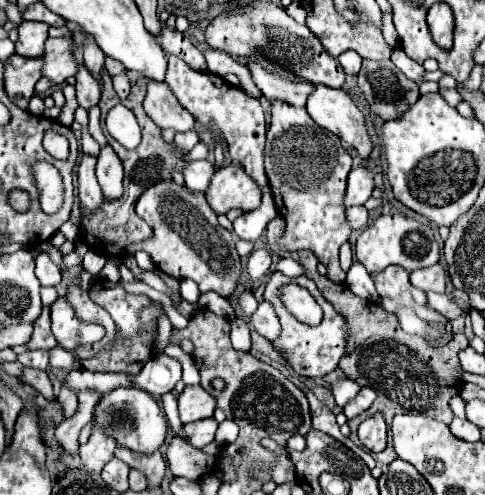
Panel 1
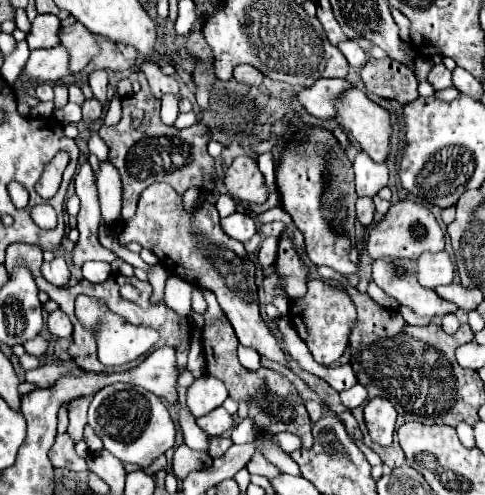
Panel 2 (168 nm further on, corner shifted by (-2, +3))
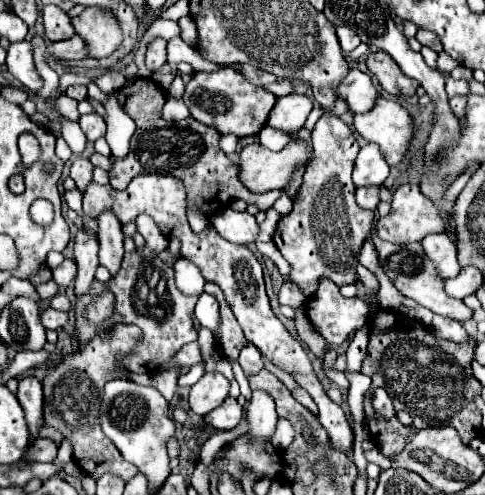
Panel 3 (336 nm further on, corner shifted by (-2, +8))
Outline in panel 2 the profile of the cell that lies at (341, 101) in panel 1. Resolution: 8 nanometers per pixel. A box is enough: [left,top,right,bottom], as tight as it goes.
[335,89,391,163]

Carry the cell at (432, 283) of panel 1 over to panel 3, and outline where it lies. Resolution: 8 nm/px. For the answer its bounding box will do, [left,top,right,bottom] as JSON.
[421,234,461,280]

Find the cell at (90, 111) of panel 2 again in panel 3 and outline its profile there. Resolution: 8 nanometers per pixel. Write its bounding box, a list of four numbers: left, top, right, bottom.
[79,114,105,142]

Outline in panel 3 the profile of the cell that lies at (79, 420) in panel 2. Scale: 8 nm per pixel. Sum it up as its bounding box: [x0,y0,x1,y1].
[57,438,73,464]

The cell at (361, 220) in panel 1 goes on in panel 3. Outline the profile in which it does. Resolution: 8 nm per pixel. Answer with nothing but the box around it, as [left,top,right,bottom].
[357,188,379,210]

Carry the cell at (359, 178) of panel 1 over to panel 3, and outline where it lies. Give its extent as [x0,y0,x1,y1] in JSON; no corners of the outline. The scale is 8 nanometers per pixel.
[353,144,389,186]

